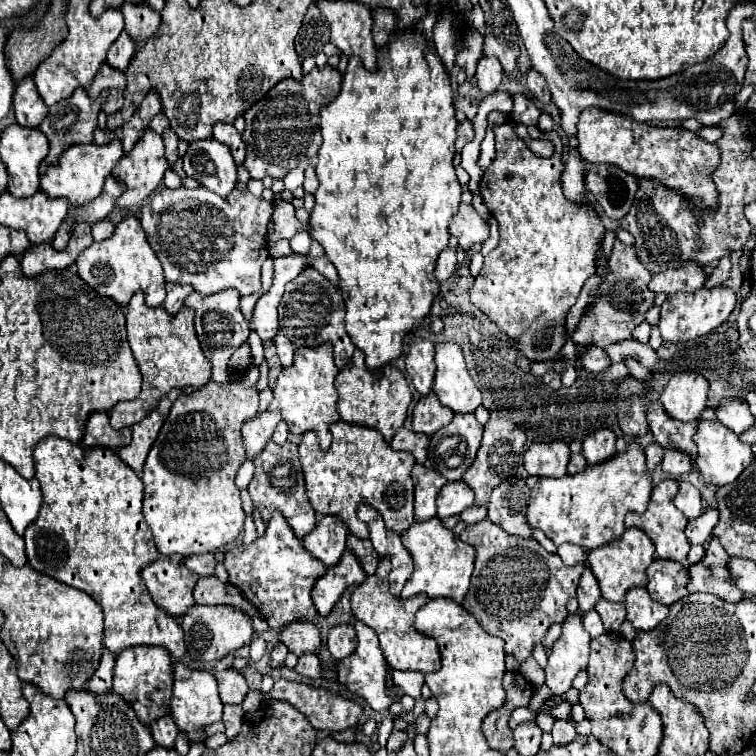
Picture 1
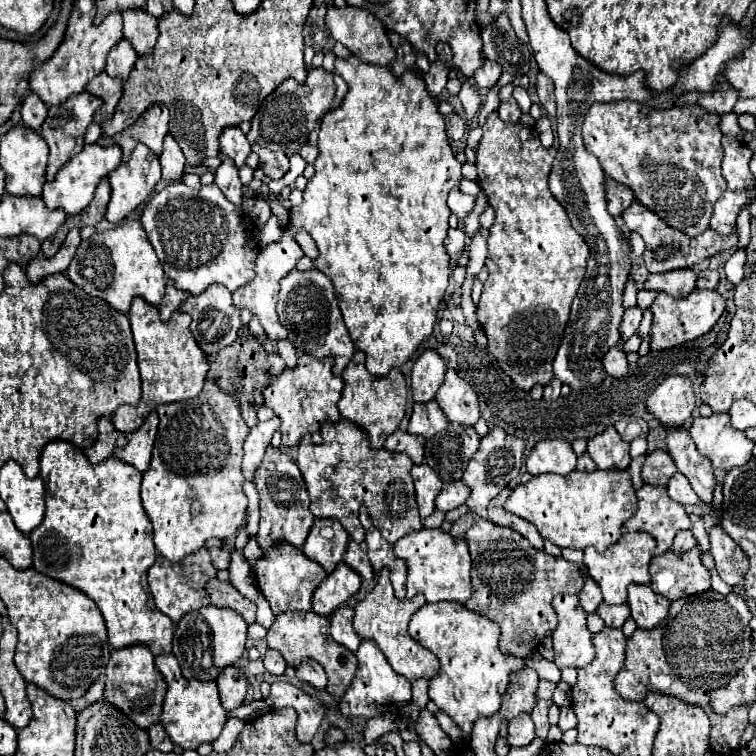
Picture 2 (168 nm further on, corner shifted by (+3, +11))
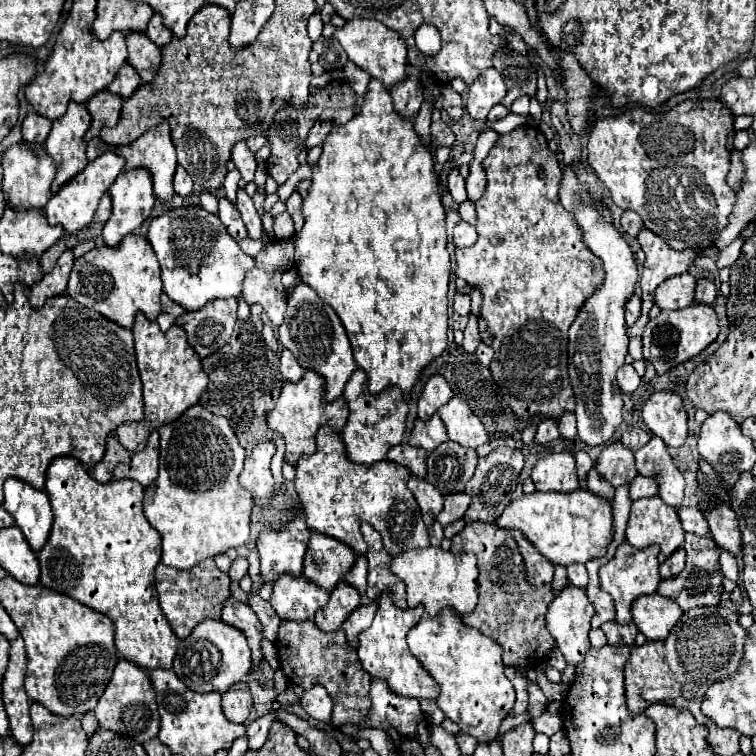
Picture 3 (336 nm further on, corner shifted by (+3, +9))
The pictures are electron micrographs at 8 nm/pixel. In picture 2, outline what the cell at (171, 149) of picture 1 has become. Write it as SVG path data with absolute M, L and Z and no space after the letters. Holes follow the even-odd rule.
M170 136L164 138L164 150L162 150L160 162L162 162L162 178L164 180L172 182L172 180L178 180L182 176L186 158L184 158L180 146L176 144L176 140Z

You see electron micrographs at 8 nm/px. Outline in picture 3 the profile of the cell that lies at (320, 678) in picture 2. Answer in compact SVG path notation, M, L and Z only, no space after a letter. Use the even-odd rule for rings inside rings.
M314 686L312 690L306 690L302 696L302 708L318 722L330 722L332 714L332 700L324 686Z

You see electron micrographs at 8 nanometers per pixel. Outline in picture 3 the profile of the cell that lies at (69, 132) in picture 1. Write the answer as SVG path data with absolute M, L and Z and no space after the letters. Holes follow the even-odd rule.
M70 102L64 118L52 122L52 132L44 142L46 152L54 158L58 168L52 182L52 194L56 194L66 182L86 168L88 160L84 134L90 128L90 120L92 118L84 104Z

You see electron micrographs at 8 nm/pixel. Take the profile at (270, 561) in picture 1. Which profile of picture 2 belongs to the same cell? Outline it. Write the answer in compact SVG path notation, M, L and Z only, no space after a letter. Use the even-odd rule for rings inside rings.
M288 542L272 544L262 554L262 558L258 558L254 562L252 574L256 578L260 592L270 602L270 608L274 614L280 614L286 610L312 610L312 594L326 576L324 568L320 568L320 564L316 564L314 560L308 560L308 556L304 556L302 550L294 548Z

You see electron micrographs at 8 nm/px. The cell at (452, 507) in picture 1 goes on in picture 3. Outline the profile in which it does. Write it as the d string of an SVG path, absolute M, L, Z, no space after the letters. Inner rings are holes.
M450 494L444 502L444 510L438 514L438 522L442 526L448 526L456 520L462 520L468 504L470 504L468 494Z

